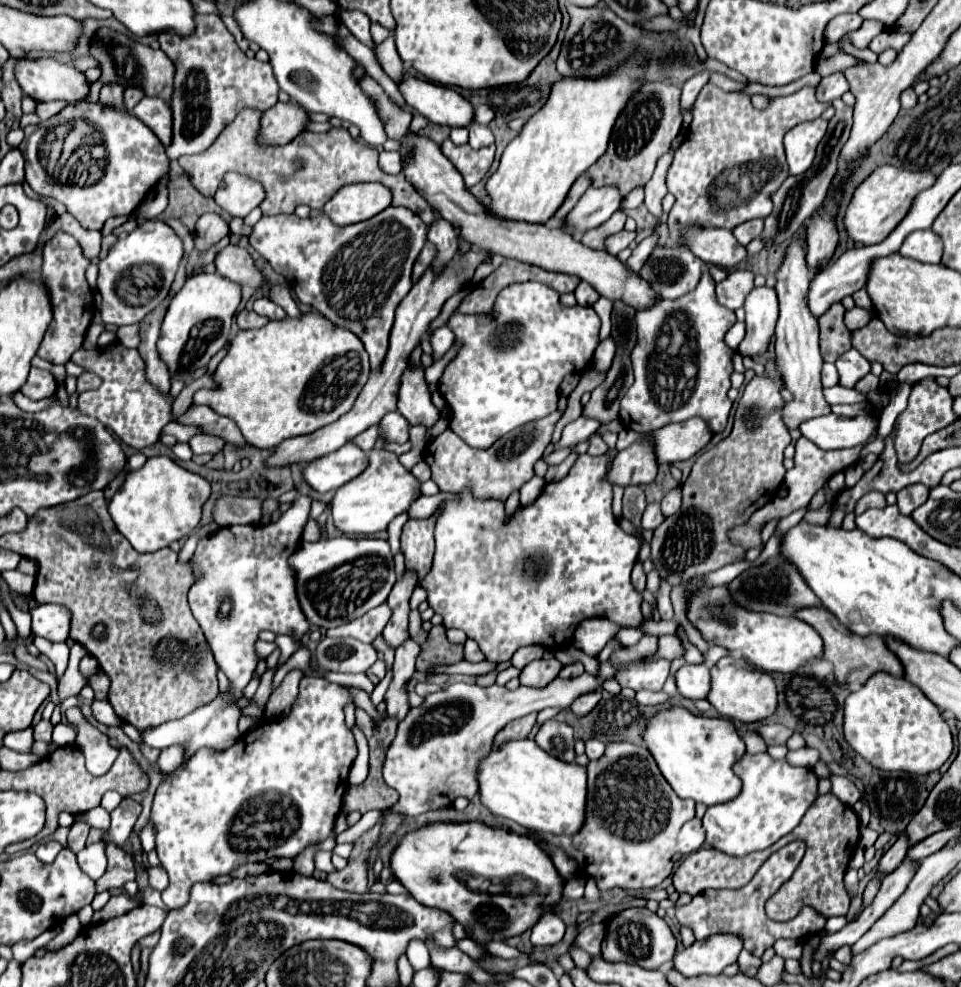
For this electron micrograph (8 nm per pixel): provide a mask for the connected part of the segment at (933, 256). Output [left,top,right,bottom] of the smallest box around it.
[899,229,943,263]

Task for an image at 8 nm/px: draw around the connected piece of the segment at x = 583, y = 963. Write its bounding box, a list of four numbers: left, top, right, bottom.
[569,947,591,969]

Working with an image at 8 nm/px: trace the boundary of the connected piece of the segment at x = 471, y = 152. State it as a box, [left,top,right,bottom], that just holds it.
[441,137,495,189]

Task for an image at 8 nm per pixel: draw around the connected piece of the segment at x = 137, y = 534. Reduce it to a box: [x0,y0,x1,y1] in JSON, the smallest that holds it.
[109,457,209,553]

